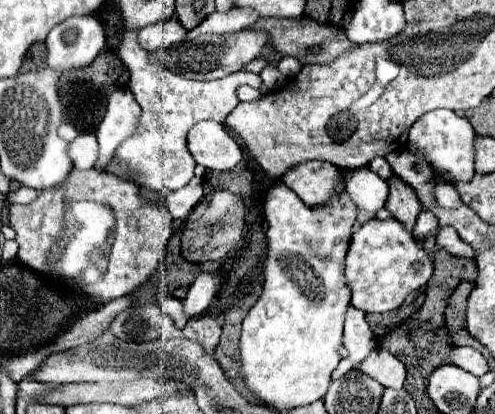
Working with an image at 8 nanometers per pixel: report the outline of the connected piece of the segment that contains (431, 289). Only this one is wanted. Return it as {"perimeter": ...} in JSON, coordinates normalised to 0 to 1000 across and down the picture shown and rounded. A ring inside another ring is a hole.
{"perimeter":[[[883,601],[875,611],[875,635],[879,635],[879,650],[875,650],[871,679],[859,693],[863,722],[842,761],[863,771],[867,780],[883,785],[895,775],[891,756],[903,737],[903,722],[919,703],[919,693],[931,679],[960,679],[964,640],[956,626],[915,621],[915,616],[899,611],[899,601]]]}

